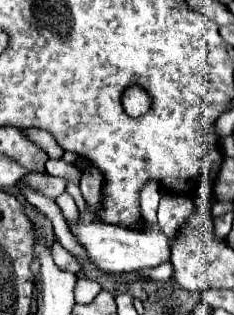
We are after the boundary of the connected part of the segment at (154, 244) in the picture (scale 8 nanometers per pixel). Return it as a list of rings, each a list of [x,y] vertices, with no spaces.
[[[147,183],[140,191],[140,209],[144,220],[149,223],[149,229],[139,233],[139,231],[129,231],[123,227],[115,225],[105,225],[101,221],[79,221],[79,223],[69,223],[69,231],[77,239],[77,243],[87,251],[89,261],[99,269],[107,273],[131,273],[139,271],[143,267],[157,267],[159,263],[169,261],[171,249],[167,243],[167,237],[163,231],[159,231],[157,225],[157,205],[163,195],[163,189],[159,183]]]

